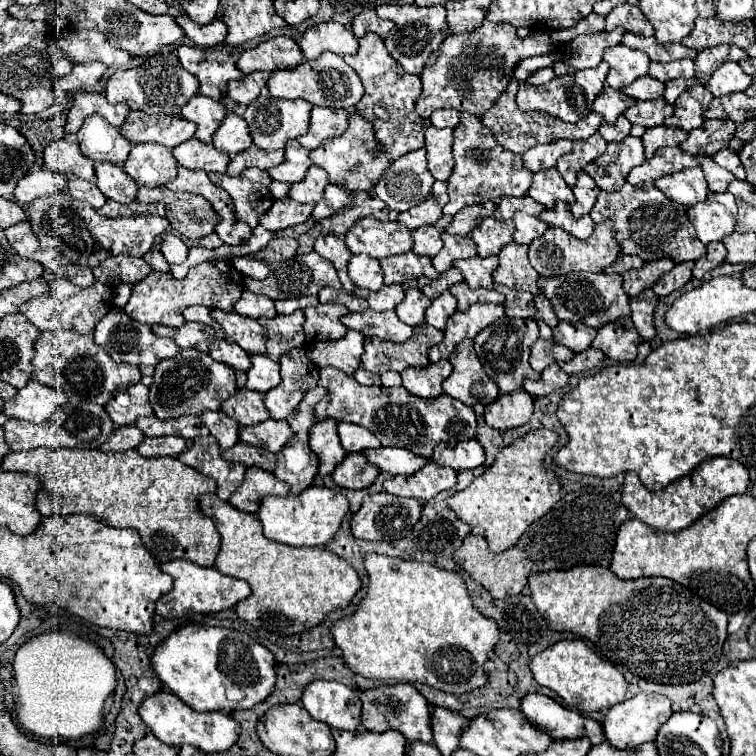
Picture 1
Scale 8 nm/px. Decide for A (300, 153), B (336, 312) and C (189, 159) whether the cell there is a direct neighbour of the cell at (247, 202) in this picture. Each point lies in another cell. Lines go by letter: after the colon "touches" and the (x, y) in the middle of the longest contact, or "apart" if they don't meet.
A: touches (269, 176)
B: apart
C: touches (217, 171)

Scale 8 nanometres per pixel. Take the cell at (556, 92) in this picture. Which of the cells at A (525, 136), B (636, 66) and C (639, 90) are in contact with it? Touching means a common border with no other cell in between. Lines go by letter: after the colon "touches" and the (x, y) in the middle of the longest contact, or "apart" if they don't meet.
A: touches (544, 111)
B: touches (607, 72)
C: apart

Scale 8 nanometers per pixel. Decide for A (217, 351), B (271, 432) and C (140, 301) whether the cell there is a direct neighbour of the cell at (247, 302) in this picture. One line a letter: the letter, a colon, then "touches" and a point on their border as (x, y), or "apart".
A: apart
B: apart
C: touches (238, 299)

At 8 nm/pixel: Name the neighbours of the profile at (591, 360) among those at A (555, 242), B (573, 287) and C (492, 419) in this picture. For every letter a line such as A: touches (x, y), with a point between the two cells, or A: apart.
A: apart
B: apart
C: apart

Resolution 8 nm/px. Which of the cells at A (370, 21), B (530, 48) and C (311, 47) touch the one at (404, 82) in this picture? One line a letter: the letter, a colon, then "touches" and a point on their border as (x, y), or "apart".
A: touches (372, 32)
B: touches (415, 100)
C: touches (356, 51)

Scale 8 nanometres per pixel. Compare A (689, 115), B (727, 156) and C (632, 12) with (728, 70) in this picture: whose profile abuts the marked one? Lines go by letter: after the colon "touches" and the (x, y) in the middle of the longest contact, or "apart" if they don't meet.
A: touches (708, 89)
B: apart
C: apart

